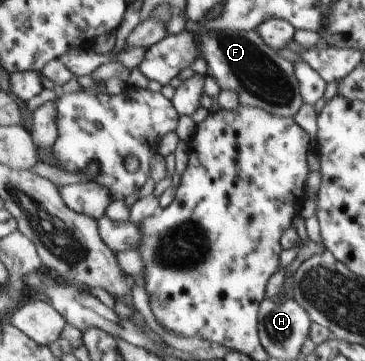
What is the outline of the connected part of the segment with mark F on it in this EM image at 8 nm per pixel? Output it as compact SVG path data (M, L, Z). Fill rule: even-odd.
M189 17L186 31L197 33L201 41L205 41L204 58L208 62L207 75L216 79L221 90L237 91L240 105L253 105L259 109L279 117L294 117L303 105L303 97L299 91L299 79L295 77L293 63L280 57L272 47L269 47L258 31L207 29L205 22L193 21Z

